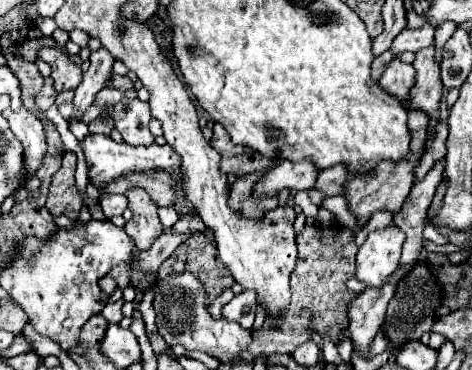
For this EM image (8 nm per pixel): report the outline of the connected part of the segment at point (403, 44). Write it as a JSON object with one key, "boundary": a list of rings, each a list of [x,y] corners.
{"boundary":[[[425,23],[419,29],[403,29],[403,33],[399,33],[399,37],[395,37],[391,51],[397,55],[403,51],[417,53],[419,49],[425,49],[433,43],[433,33],[435,33],[435,27],[431,23]]]}

